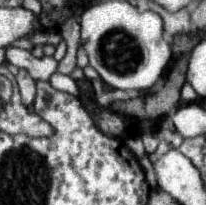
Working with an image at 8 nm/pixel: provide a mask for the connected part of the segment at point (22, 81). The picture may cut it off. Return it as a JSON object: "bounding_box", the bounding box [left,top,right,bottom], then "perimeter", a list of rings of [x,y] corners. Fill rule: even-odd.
{"bounding_box":[16,71,36,107],"perimeter":[[[18,71],[16,81],[18,81],[22,103],[26,107],[30,107],[34,103],[34,97],[36,97],[36,83],[34,83],[34,79],[30,79],[30,75],[26,75],[26,71]]]}

